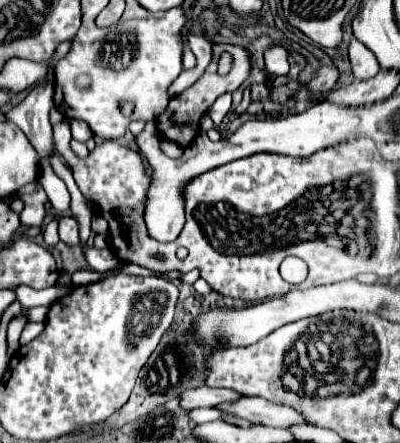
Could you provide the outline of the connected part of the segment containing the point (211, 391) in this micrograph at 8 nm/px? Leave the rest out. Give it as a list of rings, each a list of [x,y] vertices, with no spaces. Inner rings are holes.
[[[191,388],[191,390],[185,390],[181,392],[179,396],[179,402],[181,402],[181,408],[185,410],[193,410],[193,408],[211,408],[211,406],[217,406],[221,402],[227,402],[227,400],[235,400],[239,398],[237,392],[231,392],[231,390],[223,390],[223,388]]]

